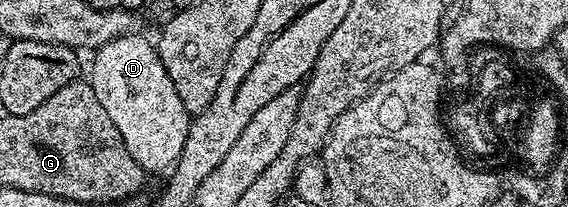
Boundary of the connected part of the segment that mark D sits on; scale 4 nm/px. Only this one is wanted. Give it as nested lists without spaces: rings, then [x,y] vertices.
[[[133,31],[110,39],[95,50],[91,57],[90,84],[94,95],[98,95],[98,103],[102,103],[106,115],[110,115],[110,123],[118,127],[118,135],[122,135],[122,143],[126,143],[126,151],[130,151],[134,163],[141,165],[148,175],[158,172],[159,169],[171,170],[182,151],[182,143],[186,143],[190,115],[182,99],[178,99],[178,91],[174,91],[174,83],[170,83],[170,75],[166,75],[166,69],[162,67],[155,44],[151,40],[147,41],[140,31]]]

